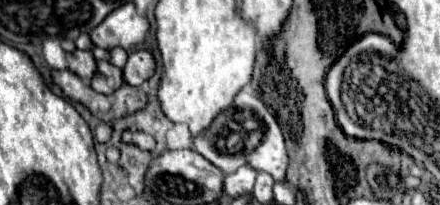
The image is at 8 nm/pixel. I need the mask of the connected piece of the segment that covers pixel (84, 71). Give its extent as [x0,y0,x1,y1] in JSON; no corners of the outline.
[66,49,96,79]

